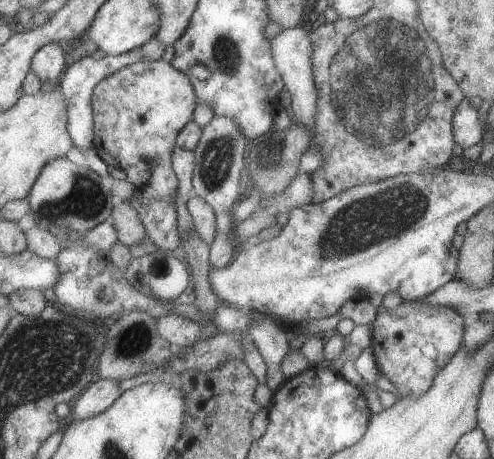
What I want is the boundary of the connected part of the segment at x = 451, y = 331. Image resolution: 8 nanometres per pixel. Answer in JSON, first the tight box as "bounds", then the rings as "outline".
{"bounds":[371,301,465,398],"outline":[[[404,301],[397,308],[381,310],[371,325],[372,342],[379,370],[394,384],[398,398],[419,398],[431,390],[435,376],[464,346],[465,317],[446,306]]]}

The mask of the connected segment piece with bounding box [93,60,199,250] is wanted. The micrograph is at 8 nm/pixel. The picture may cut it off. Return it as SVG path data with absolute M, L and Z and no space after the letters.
M141 61L107 76L95 86L93 94L94 148L111 167L126 169L133 165L150 168L151 182L138 188L130 200L139 212L150 240L159 249L181 248L182 234L175 196L179 177L175 174L173 153L178 136L194 120L199 106L192 79L171 62Z

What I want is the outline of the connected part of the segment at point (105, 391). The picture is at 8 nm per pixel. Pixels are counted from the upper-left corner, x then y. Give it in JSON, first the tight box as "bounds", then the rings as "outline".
{"bounds":[71,379,125,420],"outline":[[[99,379],[71,404],[74,420],[85,420],[105,412],[119,400],[125,390],[119,388],[119,381]]]}

